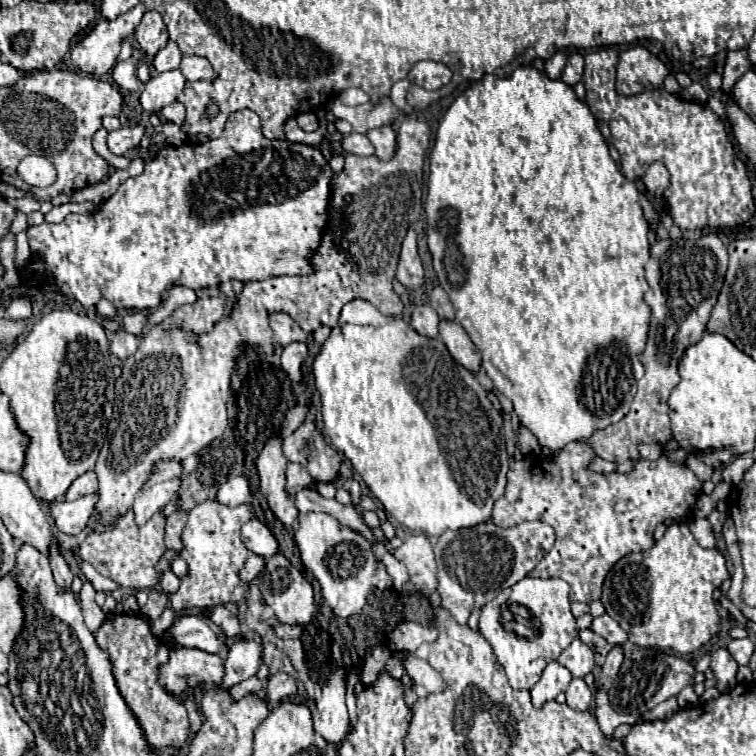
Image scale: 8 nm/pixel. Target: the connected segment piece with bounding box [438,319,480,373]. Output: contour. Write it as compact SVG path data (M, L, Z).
M442 319L438 325L438 331L440 331L440 339L448 347L454 361L464 365L468 371L476 373L480 369L480 353L478 353L476 345L470 341L464 327L458 325L456 321Z

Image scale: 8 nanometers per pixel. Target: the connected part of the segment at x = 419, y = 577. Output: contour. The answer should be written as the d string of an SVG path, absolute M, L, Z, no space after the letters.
M408 535L402 547L394 551L394 557L408 569L410 581L422 595L430 597L438 587L438 569L432 545L426 535Z

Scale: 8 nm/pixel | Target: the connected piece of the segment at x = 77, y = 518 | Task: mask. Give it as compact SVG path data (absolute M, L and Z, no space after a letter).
M86 495L76 501L58 501L50 507L50 515L62 533L78 535L86 527L96 501L98 495Z

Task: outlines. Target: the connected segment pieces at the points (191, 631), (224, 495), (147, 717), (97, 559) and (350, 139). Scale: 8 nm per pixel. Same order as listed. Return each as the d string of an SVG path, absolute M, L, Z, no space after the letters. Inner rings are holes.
M196 615L178 617L172 623L172 627L168 629L168 633L182 647L196 647L196 649L202 649L206 653L220 651L220 655L226 653L226 645L216 639L216 635L210 631L204 617L196 617Z
M230 477L224 485L220 485L216 501L226 507L236 507L250 501L248 481L244 477Z
M110 615L96 633L96 643L110 655L112 673L120 695L130 711L136 715L146 741L152 747L176 747L182 749L190 737L190 725L184 703L168 695L156 679L158 667L168 659L168 647L150 633L150 625L138 615Z
M132 511L116 521L114 527L102 533L88 533L80 545L80 559L88 561L100 575L110 577L124 589L152 589L160 581L156 563L164 555L164 515L154 515L144 527L136 527Z
M350 133L350 135L344 135L344 139L340 141L342 145L342 151L346 153L354 153L354 155L374 155L374 147L372 143L368 141L366 135L360 135L360 133Z

